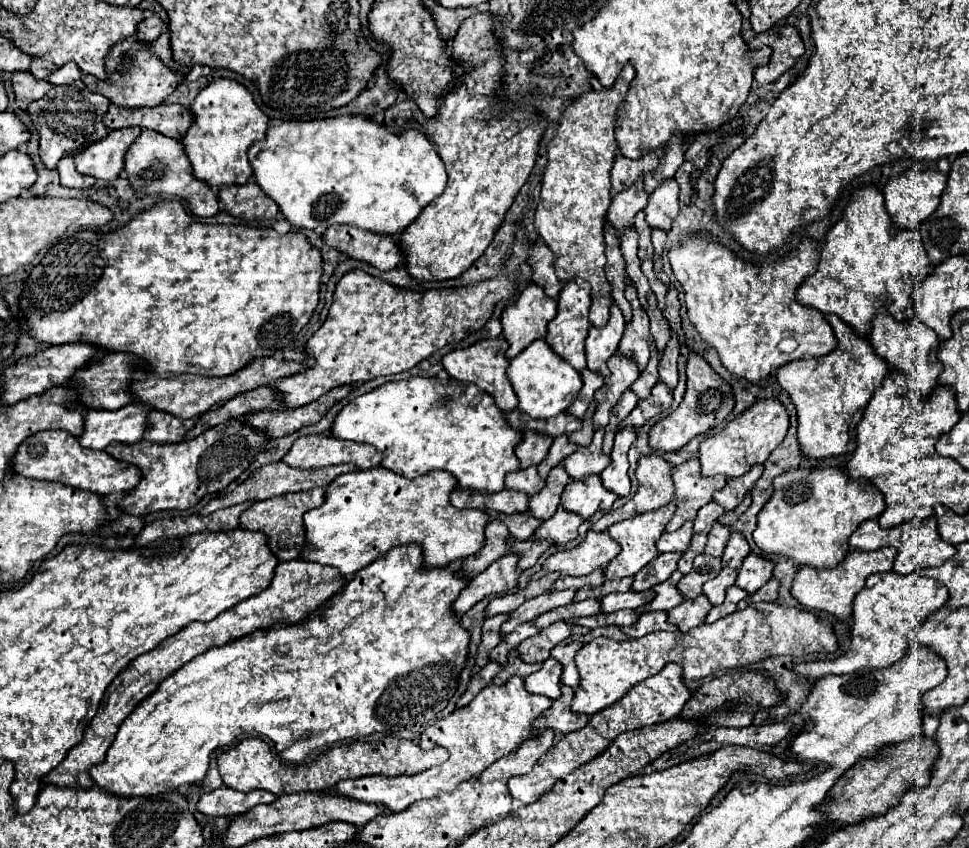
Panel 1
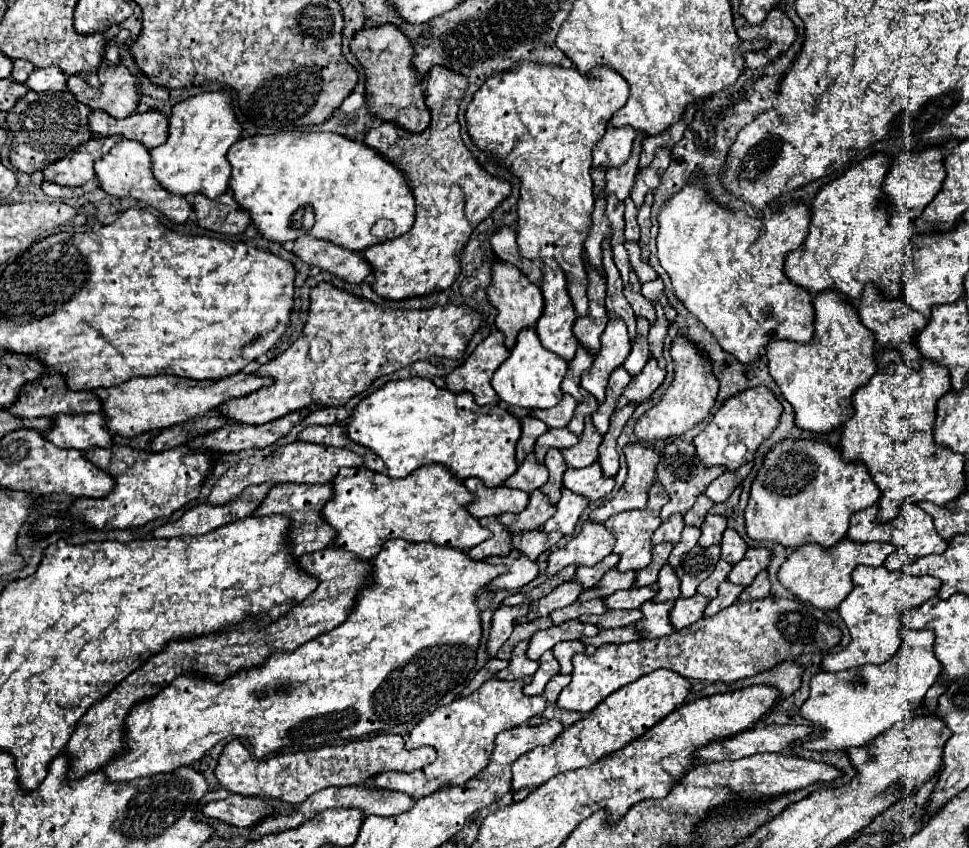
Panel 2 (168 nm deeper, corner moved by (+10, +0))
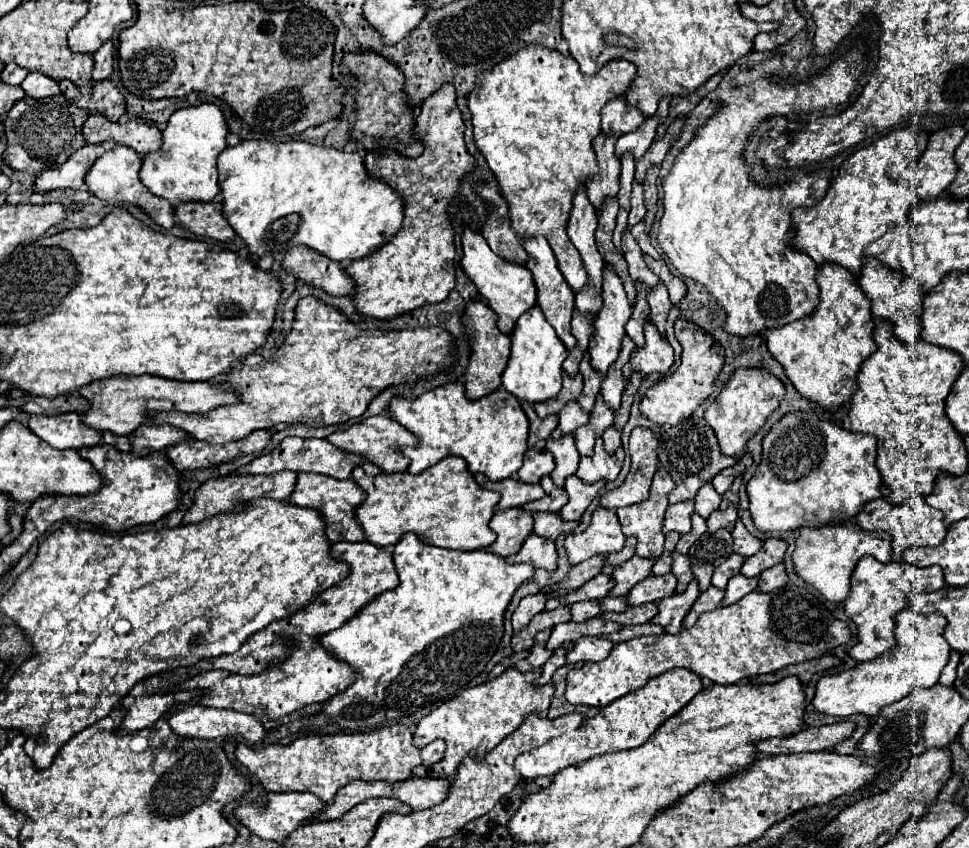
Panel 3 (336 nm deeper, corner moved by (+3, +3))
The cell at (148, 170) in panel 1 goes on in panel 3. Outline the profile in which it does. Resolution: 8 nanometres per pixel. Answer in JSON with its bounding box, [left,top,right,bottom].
[87,146,175,228]

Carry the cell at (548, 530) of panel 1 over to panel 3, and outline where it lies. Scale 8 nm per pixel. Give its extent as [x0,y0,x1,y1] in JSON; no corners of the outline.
[561,476,605,522]

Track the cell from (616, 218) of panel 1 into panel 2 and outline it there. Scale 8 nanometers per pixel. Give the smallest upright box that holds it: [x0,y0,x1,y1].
[606,135,646,201]

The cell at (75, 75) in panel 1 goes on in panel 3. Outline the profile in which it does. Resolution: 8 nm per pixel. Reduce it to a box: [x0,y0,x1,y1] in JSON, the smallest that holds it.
[21,72,61,98]

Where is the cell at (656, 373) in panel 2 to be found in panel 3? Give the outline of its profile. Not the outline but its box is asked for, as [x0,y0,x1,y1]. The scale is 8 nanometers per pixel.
[623,322,673,382]

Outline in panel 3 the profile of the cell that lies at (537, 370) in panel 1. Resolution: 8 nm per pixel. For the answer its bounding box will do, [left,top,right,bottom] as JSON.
[503,306,569,402]

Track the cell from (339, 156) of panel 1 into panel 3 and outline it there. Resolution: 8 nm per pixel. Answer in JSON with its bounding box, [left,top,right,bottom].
[217,140,405,262]

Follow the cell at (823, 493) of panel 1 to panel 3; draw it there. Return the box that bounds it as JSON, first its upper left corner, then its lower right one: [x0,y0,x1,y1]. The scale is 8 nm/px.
[747,414,881,532]

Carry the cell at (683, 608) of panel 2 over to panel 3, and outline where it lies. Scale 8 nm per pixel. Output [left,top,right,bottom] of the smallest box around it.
[683,586,723,628]

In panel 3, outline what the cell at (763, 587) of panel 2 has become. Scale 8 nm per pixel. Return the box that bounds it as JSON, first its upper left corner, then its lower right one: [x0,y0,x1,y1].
[757,564,787,592]

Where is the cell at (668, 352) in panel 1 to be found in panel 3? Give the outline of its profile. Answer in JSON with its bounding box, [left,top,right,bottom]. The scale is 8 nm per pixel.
[647,282,671,336]

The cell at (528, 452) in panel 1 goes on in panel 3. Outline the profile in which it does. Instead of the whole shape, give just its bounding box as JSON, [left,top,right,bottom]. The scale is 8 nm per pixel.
[523,402,557,446]

